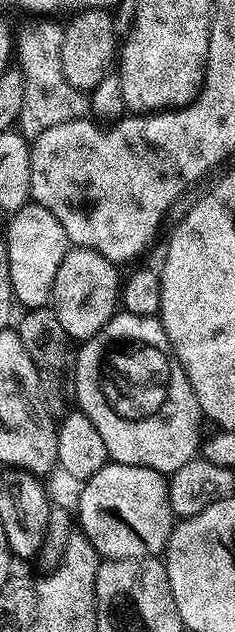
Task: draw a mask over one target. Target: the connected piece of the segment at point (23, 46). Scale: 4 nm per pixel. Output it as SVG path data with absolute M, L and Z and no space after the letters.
M45 20L38 28L33 28L19 40L19 67L23 74L23 110L17 124L22 136L32 138L43 134L50 126L59 122L80 120L90 111L90 101L82 89L67 82L63 74L63 34L64 27L53 20Z

